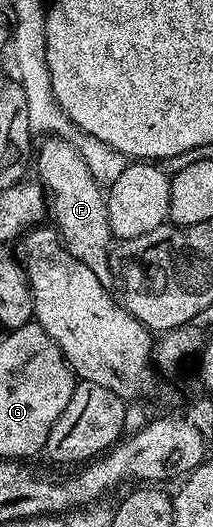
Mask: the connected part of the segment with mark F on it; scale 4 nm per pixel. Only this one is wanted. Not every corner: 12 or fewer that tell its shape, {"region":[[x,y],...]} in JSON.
{"region":[[46,139],[37,180],[67,251],[106,283],[103,186],[70,139]]}

